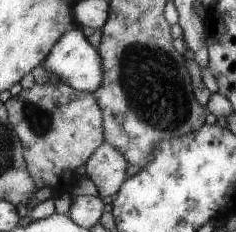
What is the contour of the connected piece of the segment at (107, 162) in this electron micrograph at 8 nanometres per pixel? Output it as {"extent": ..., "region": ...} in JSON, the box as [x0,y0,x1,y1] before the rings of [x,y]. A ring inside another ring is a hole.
{"extent":[86,141,129,199],"region":[[[105,141],[101,146],[98,146],[92,155],[88,158],[86,166],[87,178],[92,181],[92,184],[96,187],[98,195],[103,199],[111,199],[116,192],[120,189],[120,186],[127,180],[126,168],[129,166],[126,160],[121,156],[121,153],[110,144]]]}

